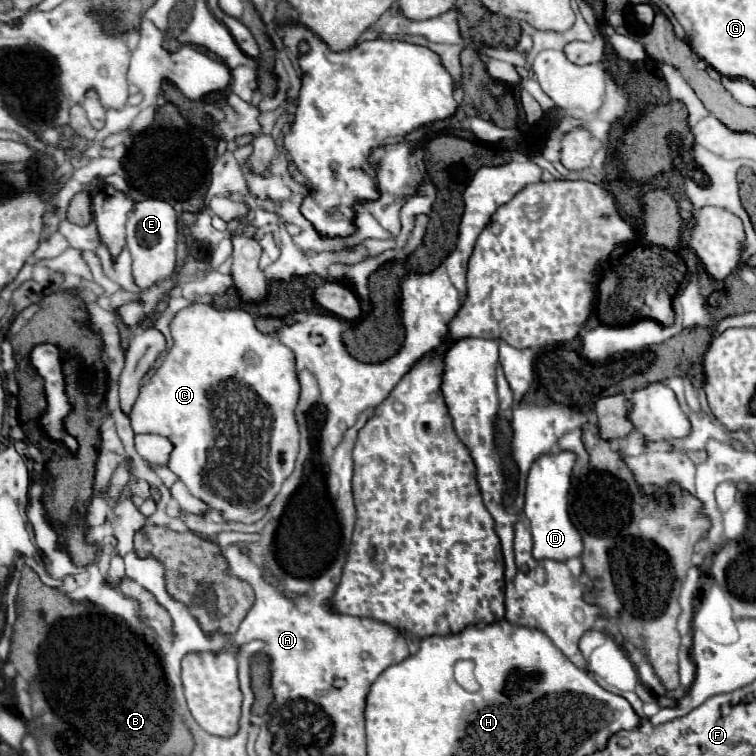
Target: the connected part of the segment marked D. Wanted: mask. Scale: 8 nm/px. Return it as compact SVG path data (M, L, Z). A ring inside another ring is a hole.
M558 451L556 455L554 453L544 453L538 457L538 461L532 463L532 469L528 473L528 487L526 487L526 517L530 521L530 533L532 533L532 557L534 559L554 559L554 561L568 561L570 557L580 557L582 553L582 537L578 533L578 529L574 527L574 523L570 521L570 513L568 513L568 493L570 493L570 487L572 487L572 475L574 475L574 465L576 465L576 455L572 451Z

